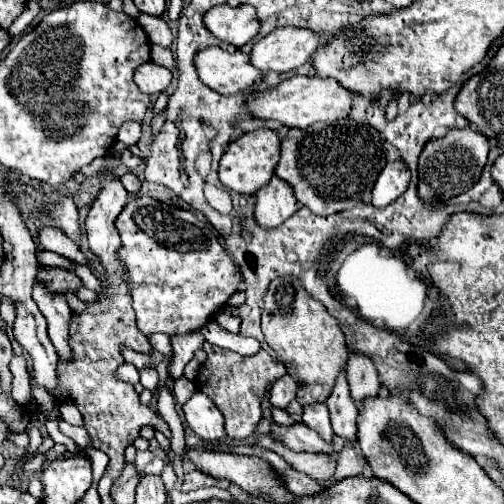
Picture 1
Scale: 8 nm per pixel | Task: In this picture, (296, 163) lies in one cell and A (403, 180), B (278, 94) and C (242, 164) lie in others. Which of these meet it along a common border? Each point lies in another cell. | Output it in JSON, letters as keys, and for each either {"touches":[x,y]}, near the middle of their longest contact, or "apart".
{"A":{"touches":[374,182]},"B":{"touches":[319,121]},"C":{"touches":[278,157]}}

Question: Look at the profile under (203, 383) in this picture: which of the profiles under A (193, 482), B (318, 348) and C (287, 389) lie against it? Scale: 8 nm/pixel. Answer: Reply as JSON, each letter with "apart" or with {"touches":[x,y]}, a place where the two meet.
{"A":"apart","B":{"touches":[282,363]},"C":{"touches":[275,380]}}

